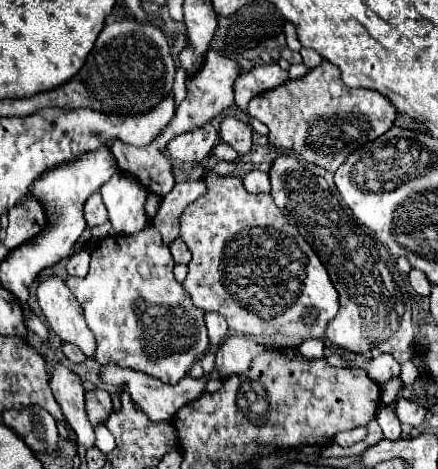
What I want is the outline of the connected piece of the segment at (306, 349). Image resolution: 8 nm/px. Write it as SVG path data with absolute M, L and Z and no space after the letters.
M305 340L299 344L299 352L307 358L321 358L323 356L323 340Z

